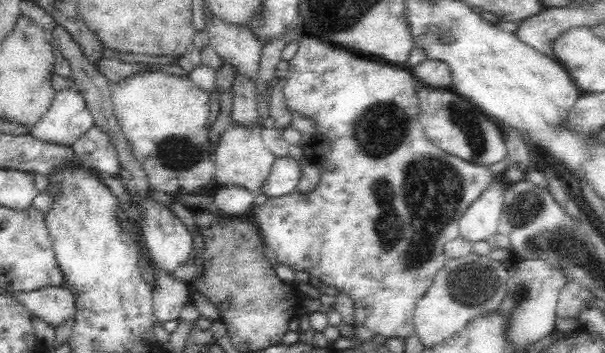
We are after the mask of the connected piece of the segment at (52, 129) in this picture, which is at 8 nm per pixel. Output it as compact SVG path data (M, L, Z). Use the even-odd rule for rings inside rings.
M75 87L55 90L50 108L46 114L38 119L31 128L31 135L46 143L58 143L58 145L72 146L73 142L80 138L89 128L94 126L91 111L87 108L84 95Z

